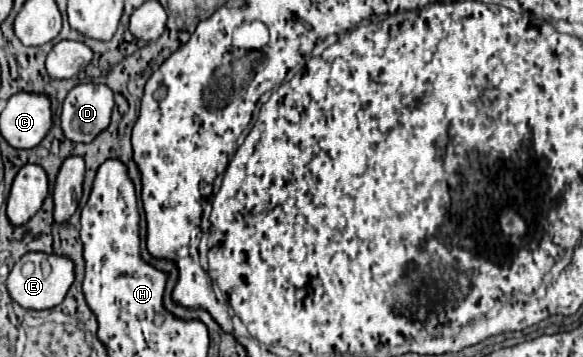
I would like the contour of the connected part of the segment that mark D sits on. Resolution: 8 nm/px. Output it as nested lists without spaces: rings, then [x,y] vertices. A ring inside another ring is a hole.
[[[81,83],[75,85],[65,101],[61,113],[61,129],[73,143],[89,143],[111,121],[113,93],[107,85]]]

